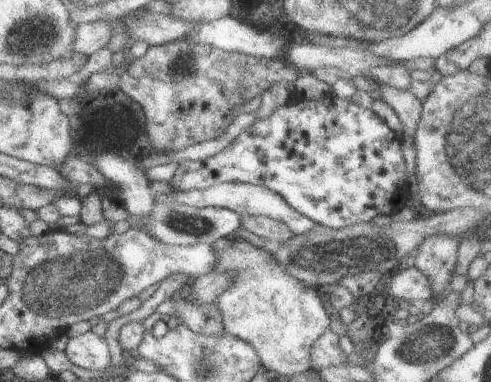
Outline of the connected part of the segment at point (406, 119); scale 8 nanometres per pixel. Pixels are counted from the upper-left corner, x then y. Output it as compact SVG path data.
M364 74L362 77L367 83L375 87L375 93L379 91L379 101L391 107L391 109L395 111L395 115L399 117L401 127L403 127L399 134L401 141L403 141L405 137L407 137L407 139L414 137L417 123L420 121L420 111L422 107L419 100L417 100L409 90L399 90L398 88L387 87L387 85L379 85L377 81L367 79Z

